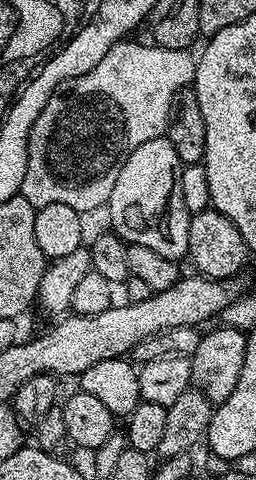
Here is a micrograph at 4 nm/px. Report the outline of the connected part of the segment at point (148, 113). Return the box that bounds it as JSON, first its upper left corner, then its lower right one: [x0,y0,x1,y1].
[19,38,196,214]

